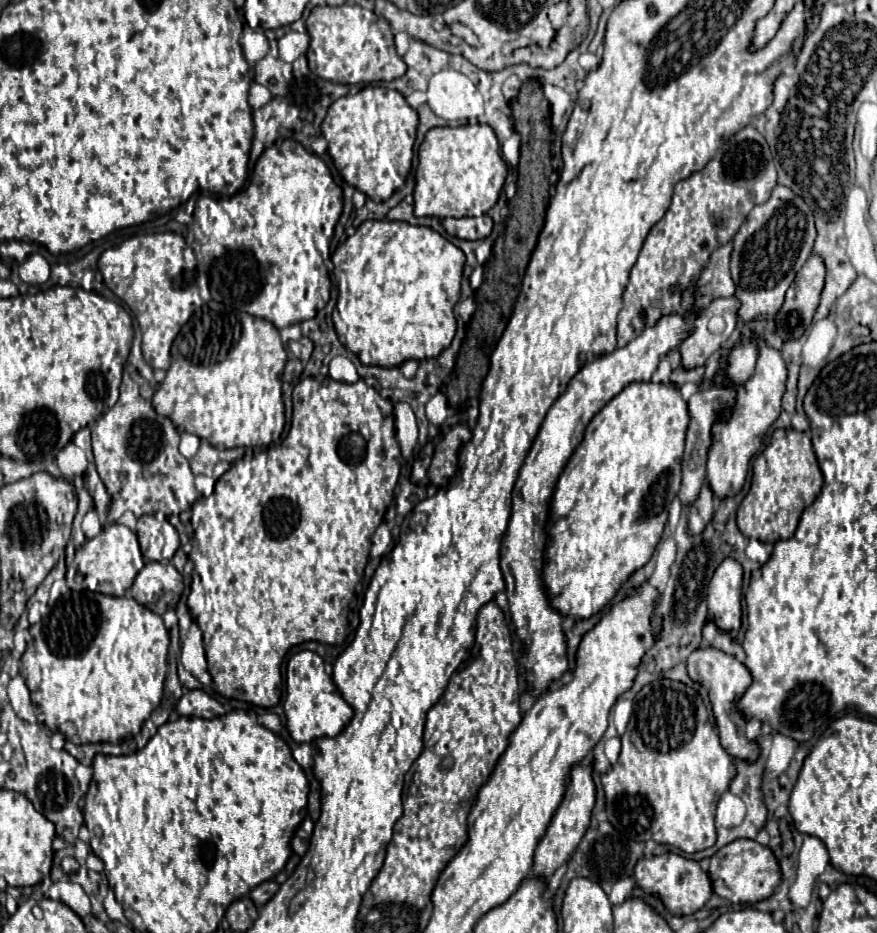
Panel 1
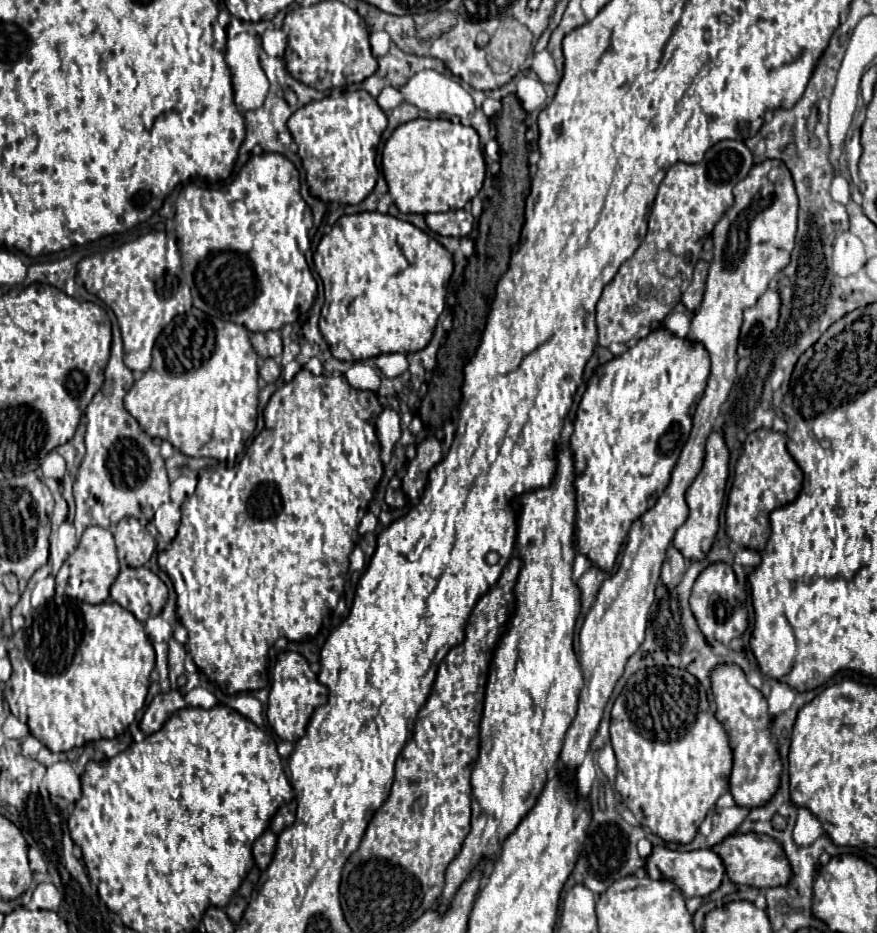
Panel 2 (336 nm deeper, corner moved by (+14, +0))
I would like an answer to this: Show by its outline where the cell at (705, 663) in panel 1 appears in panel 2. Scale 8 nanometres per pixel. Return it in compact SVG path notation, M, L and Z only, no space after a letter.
M720 665L712 673L712 693L716 701L716 719L724 725L734 751L734 769L730 775L730 793L742 807L766 805L778 791L782 761L770 735L770 715L766 697L746 681L738 665Z

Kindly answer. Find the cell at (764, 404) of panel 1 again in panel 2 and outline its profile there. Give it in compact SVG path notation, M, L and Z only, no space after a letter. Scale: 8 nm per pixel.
M714 431L706 443L704 465L702 465L700 473L696 475L694 483L686 491L686 503L690 507L690 515L688 515L686 523L676 531L674 541L672 541L672 545L688 561L702 561L714 543L714 537L718 531L718 515L722 509L726 479L728 479L728 447L724 443L724 435L720 431Z

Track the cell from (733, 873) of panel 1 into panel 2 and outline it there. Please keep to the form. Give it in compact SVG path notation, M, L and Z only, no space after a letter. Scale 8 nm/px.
M756 833L730 835L718 845L718 855L722 857L722 861L726 865L728 877L738 885L750 885L756 889L780 887L780 885L788 885L788 881L792 877L790 861L788 861L782 845L766 835L756 835Z

